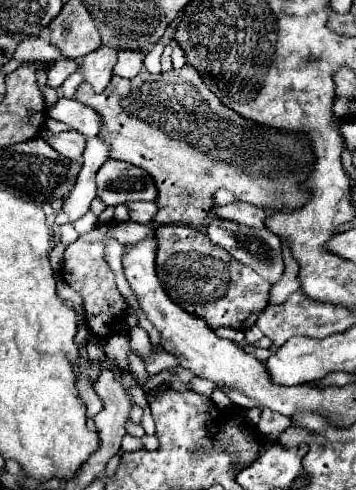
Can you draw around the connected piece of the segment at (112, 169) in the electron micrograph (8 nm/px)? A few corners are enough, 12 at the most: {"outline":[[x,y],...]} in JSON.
{"outline":[[107,160],[97,172],[97,196],[107,206],[157,200],[145,170]]}

